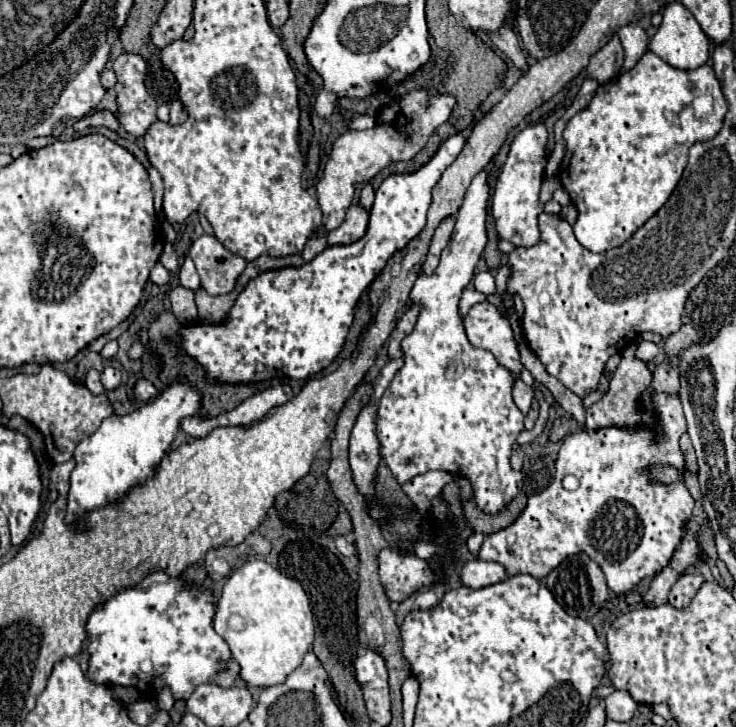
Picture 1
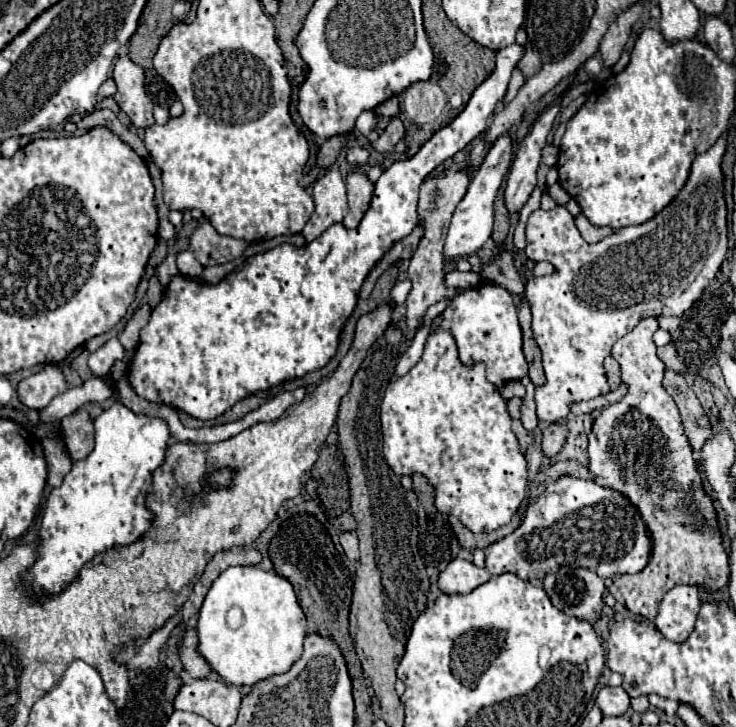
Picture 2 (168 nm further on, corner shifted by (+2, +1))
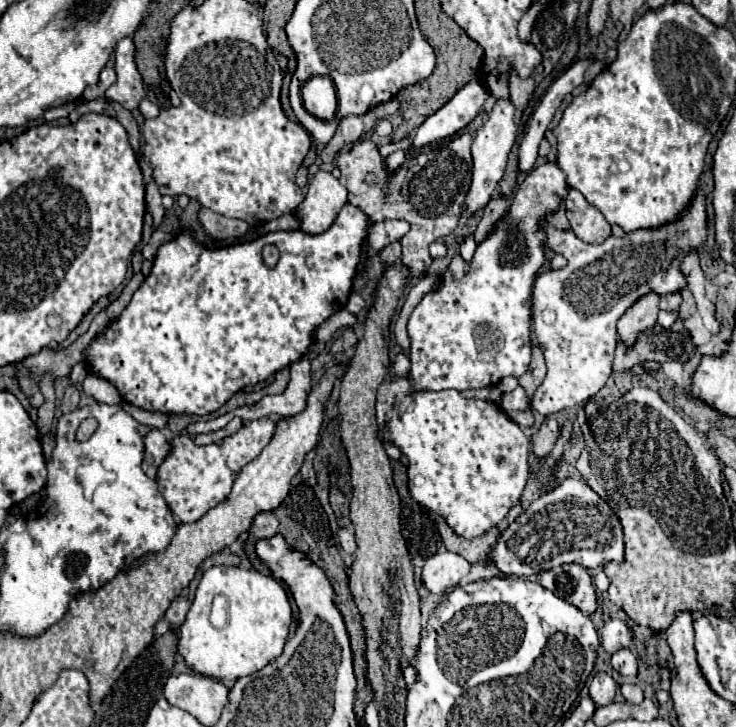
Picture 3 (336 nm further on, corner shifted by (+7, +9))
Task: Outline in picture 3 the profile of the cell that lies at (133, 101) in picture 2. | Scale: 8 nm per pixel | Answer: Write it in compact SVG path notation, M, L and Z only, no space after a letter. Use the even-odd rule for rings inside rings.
M122 38L122 42L118 42L116 52L114 52L114 56L116 56L114 68L118 74L118 82L104 92L106 100L118 102L126 110L136 110L138 102L146 96L142 76L134 62L134 52L136 52L136 48L134 48L132 38Z

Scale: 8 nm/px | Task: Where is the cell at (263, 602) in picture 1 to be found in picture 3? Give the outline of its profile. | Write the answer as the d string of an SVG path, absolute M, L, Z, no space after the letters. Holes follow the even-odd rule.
M214 566L204 572L192 608L186 614L184 624L178 628L178 654L194 672L234 682L240 676L262 670L282 654L290 622L292 608L288 594L276 578L238 566ZM218 594L228 598L228 624L224 628L214 628L210 624L212 600Z

